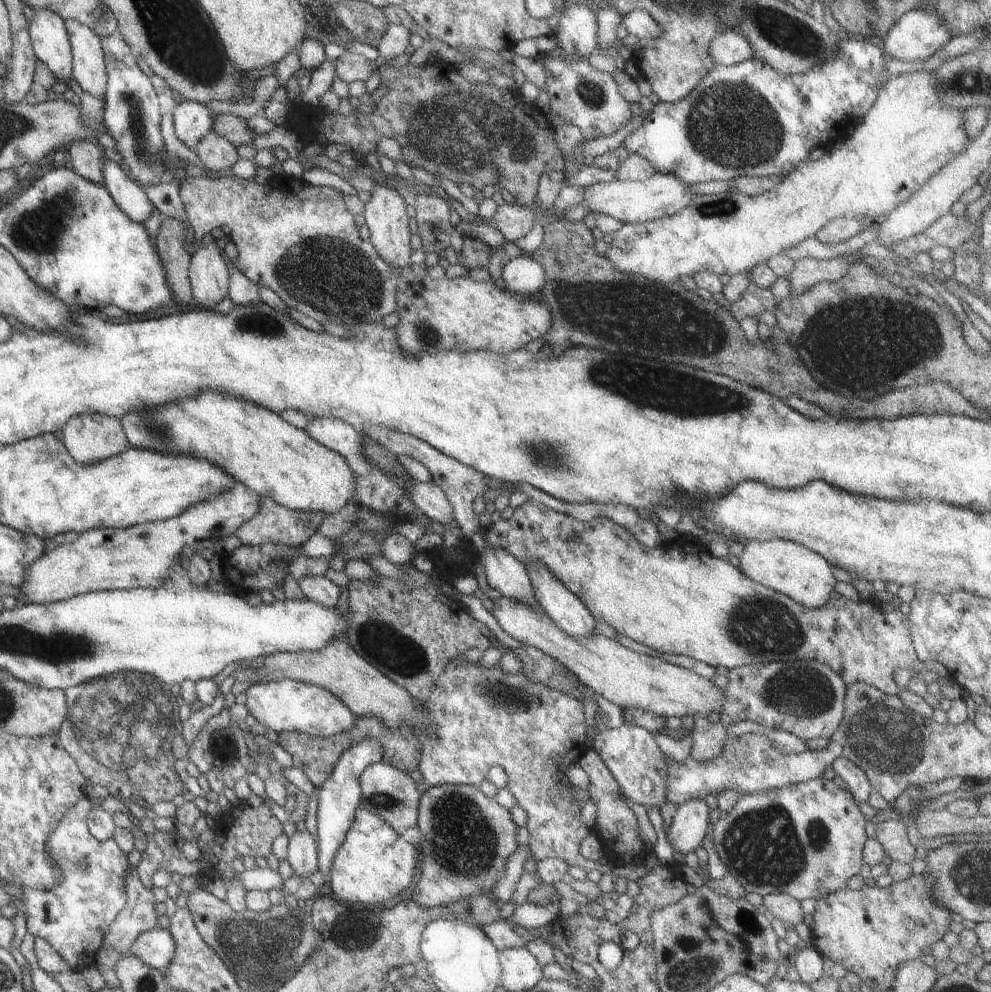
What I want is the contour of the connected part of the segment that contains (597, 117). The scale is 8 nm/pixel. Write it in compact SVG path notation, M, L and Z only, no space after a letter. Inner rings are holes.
M562 54L556 58L543 57L540 61L546 72L545 91L550 100L549 112L578 126L584 134L585 141L610 136L635 117L628 100L620 96L618 84L614 82L612 74L596 69L587 60L569 58Z

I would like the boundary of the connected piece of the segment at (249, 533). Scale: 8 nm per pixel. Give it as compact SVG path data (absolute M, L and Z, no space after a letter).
M258 498L260 500L260 510L256 512L254 518L250 518L248 522L244 522L234 536L242 542L243 545L265 545L268 543L276 543L286 546L302 547L309 538L316 534L316 530L320 527L323 520L327 517L326 512L310 512L310 510L290 510L286 506L282 506L271 498Z

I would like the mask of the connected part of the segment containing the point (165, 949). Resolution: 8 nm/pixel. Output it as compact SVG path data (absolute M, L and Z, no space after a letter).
M156 926L140 934L123 954L128 952L140 958L142 964L156 970L163 970L170 964L170 958L174 958L174 938L168 929Z

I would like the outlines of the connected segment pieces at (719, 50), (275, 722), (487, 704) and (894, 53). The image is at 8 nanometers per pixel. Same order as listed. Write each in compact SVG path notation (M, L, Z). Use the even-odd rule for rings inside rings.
M728 30L710 42L708 54L714 64L734 66L752 57L753 50L746 38L742 38L736 31Z
M280 678L276 682L256 683L249 687L245 692L246 708L250 714L256 718L257 722L265 728L272 729L276 733L298 731L309 734L310 736L330 736L338 732L344 732L354 726L357 715L346 708L344 701L336 698L334 694L309 682L302 682L291 678Z
M463 655L448 660L446 668L442 670L442 674L440 674L438 680L436 680L436 688L430 692L430 696L428 696L426 702L423 703L422 708L426 710L430 722L434 722L434 726L436 726L436 738L432 738L432 740L430 740L426 734L422 734L420 730L416 730L416 728L414 728L413 731L413 735L416 736L418 742L420 742L420 762L418 762L418 768L416 768L416 770L420 771L422 780L426 782L426 784L431 787L446 784L464 784L478 787L481 782L487 778L487 772L492 765L501 766L507 776L506 787L512 792L514 798L516 798L517 805L521 806L526 811L526 816L528 817L528 820L526 820L526 828L530 834L530 841L527 846L537 862L547 858L557 858L568 864L568 866L580 866L580 868L583 868L587 872L598 870L598 872L602 874L606 874L613 869L613 866L606 860L595 863L594 861L584 858L583 854L580 852L580 842L582 842L584 838L588 838L593 829L588 828L582 820L581 811L585 804L575 799L575 793L573 793L572 790L574 786L570 784L568 780L567 772L571 766L576 764L578 758L580 758L588 748L585 744L587 724L584 719L583 702L581 699L574 698L570 696L570 694L566 694L566 692L560 692L558 688L550 688L550 686L546 686L546 684L532 682L532 680L528 680L522 672L518 672L518 674L508 674L508 672L502 672L500 666L497 665L492 666L492 668L484 668L484 666L480 666L479 661L475 664L474 662L466 662Z
M916 9L903 14L877 43L893 59L918 61L943 48L952 38L938 14Z

